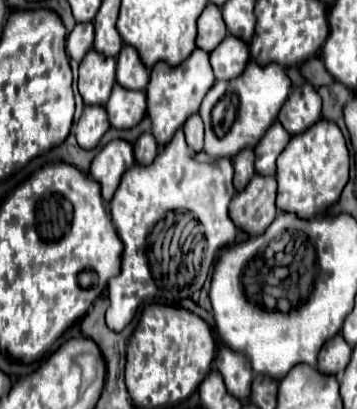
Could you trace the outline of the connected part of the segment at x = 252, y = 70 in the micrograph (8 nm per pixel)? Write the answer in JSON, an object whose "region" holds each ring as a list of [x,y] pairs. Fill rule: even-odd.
{"region":[[[253,60],[247,64],[247,70],[243,70],[243,74],[239,78],[233,78],[231,82],[219,82],[217,80],[211,86],[211,90],[207,92],[207,96],[203,98],[203,104],[199,108],[199,114],[201,114],[204,124],[204,152],[207,152],[211,158],[233,158],[239,150],[243,150],[247,146],[255,148],[257,142],[259,142],[259,138],[265,134],[265,130],[275,122],[275,118],[277,118],[283,102],[289,96],[289,90],[291,90],[291,80],[285,74],[283,66],[279,66],[279,64],[259,66]],[[229,90],[231,92],[237,90],[237,96],[239,96],[239,112],[237,112],[235,122],[231,124],[231,130],[223,138],[217,138],[212,127],[211,110],[215,106],[215,102],[225,92],[229,92]]]}

